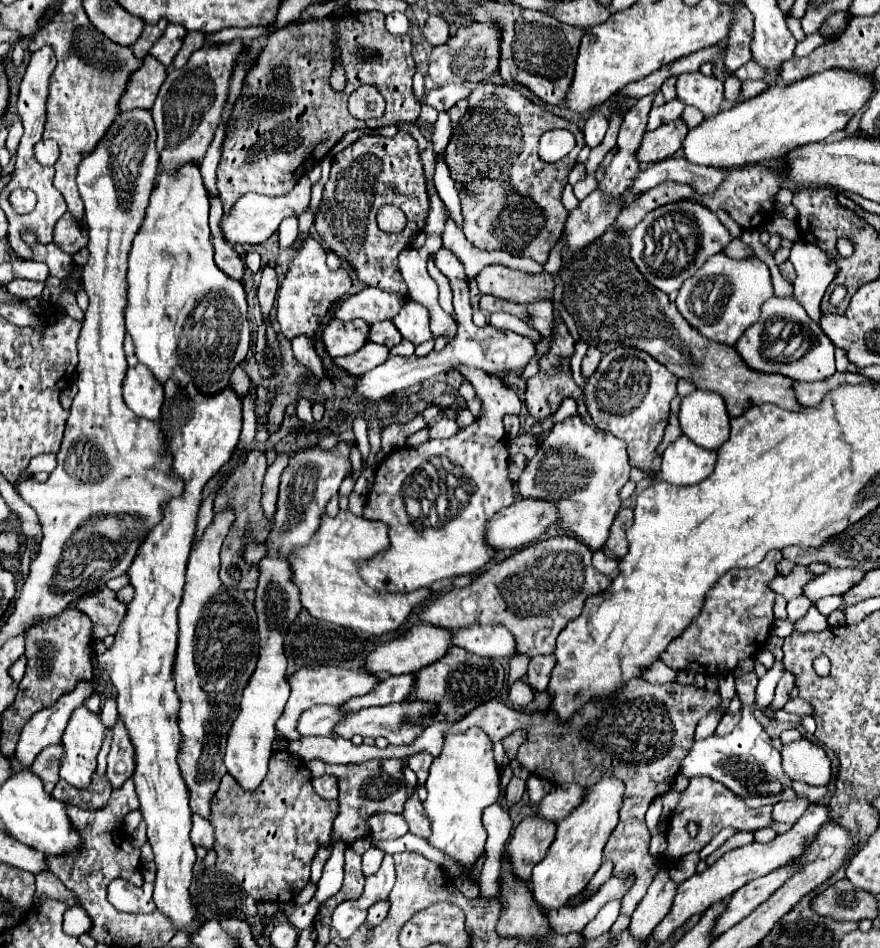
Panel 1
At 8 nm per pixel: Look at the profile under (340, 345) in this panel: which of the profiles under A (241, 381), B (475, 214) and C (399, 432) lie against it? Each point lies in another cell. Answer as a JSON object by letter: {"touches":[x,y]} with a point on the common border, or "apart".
{"A":"apart","B":"apart","C":"apart"}

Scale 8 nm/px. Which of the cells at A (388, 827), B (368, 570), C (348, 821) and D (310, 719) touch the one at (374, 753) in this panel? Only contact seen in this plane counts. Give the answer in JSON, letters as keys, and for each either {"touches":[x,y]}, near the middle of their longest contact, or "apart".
{"A":"apart","B":"apart","C":{"touches":[355,763]},"D":{"touches":[317,735]}}

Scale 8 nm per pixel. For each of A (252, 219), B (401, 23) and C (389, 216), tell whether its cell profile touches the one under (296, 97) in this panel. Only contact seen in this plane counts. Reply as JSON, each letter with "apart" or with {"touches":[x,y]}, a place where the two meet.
{"A":{"touches":[264,194]},"B":{"touches":[390,31]},"C":"apart"}

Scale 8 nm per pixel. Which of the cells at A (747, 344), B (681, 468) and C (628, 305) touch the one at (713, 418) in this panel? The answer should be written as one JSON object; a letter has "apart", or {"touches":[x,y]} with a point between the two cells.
{"A":"apart","B":{"touches":[698,443]},"C":{"touches":[719,395]}}

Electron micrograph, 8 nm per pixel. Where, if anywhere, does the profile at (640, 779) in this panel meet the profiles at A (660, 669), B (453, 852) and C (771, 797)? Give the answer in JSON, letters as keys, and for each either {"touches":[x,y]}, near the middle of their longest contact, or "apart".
{"A":{"touches":[657,683]},"B":{"touches":[477,727]},"C":{"touches":[685,756]}}

